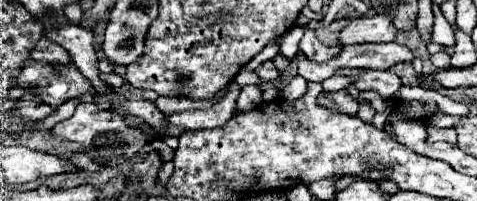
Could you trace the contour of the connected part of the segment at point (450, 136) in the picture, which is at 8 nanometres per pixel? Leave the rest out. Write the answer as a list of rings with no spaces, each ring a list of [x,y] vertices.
[[[429,127],[429,143],[433,143],[433,141],[457,143],[457,133],[453,133],[453,129],[437,129],[437,127]]]

